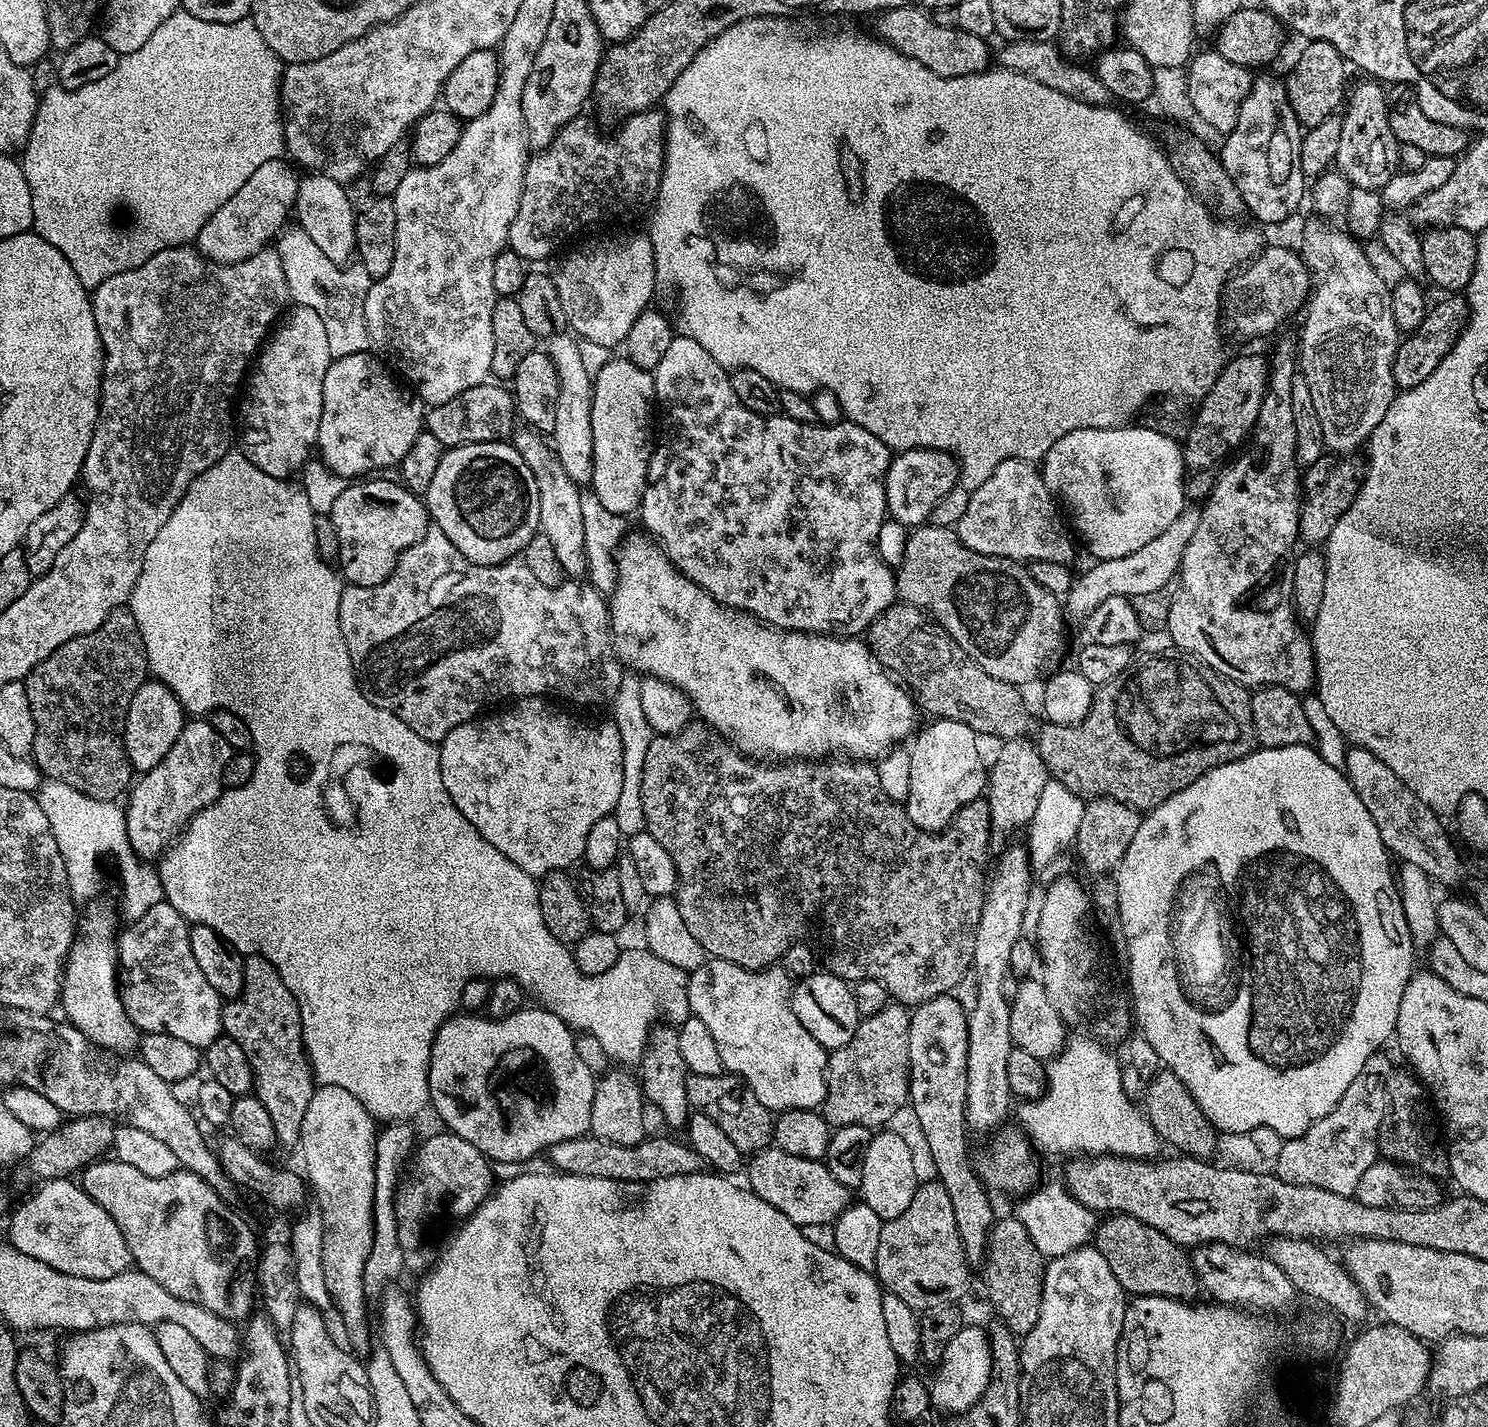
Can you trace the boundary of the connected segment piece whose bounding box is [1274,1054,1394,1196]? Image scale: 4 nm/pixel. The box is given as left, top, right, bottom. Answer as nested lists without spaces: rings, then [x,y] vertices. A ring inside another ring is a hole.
[[[1384,1054],[1372,1056],[1362,1066],[1362,1074],[1346,1086],[1346,1094],[1338,1098],[1334,1110],[1326,1118],[1318,1118],[1300,1136],[1290,1136],[1283,1141],[1278,1154],[1275,1176],[1282,1182],[1298,1186],[1318,1186],[1334,1194],[1352,1196],[1362,1174],[1378,1159],[1378,1134],[1384,1110],[1388,1107],[1386,1082],[1394,1071],[1394,1064]]]

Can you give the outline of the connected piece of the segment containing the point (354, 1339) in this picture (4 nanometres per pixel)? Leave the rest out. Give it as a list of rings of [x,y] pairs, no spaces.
[[[319,1085],[312,1093],[306,1106],[305,1117],[302,1120],[298,1152],[302,1154],[305,1179],[316,1194],[319,1218],[323,1222],[321,1232],[321,1248],[323,1250],[323,1280],[330,1294],[333,1307],[337,1308],[344,1332],[348,1338],[347,1345],[358,1356],[367,1355],[372,1348],[370,1344],[370,1328],[366,1301],[368,1295],[363,1284],[363,1272],[366,1260],[373,1246],[373,1198],[375,1188],[375,1152],[378,1124],[362,1106],[360,1099],[345,1090],[342,1086]]]

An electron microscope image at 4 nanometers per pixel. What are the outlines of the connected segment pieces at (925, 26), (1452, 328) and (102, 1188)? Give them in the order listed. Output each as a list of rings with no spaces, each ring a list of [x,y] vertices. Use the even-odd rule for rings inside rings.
[[[923,7],[890,10],[879,19],[879,39],[904,56],[911,56],[913,60],[922,62],[926,70],[942,78],[962,78],[966,74],[989,71],[989,41],[985,37],[966,34],[966,30],[958,30],[954,26],[942,26]]]
[[[1448,294],[1436,305],[1434,303],[1427,309],[1425,317],[1415,331],[1405,335],[1399,341],[1397,352],[1393,360],[1393,380],[1397,389],[1407,390],[1426,382],[1430,374],[1450,354],[1452,347],[1458,342],[1458,338],[1464,333],[1464,325],[1468,322],[1468,301],[1463,295]]]
[[[100,1158],[95,1163],[89,1164],[79,1173],[78,1183],[84,1192],[90,1196],[102,1208],[110,1214],[111,1218],[118,1224],[118,1228],[122,1232],[123,1238],[126,1240],[126,1246],[132,1255],[132,1264],[139,1271],[150,1274],[150,1278],[154,1278],[154,1282],[158,1282],[158,1286],[166,1286],[166,1290],[170,1290],[170,1294],[174,1294],[182,1300],[193,1300],[200,1304],[206,1310],[224,1316],[233,1322],[247,1321],[254,1312],[252,1303],[258,1300],[258,1283],[257,1269],[258,1261],[261,1257],[261,1245],[258,1243],[258,1236],[252,1233],[252,1228],[232,1209],[233,1205],[227,1200],[223,1200],[219,1194],[211,1188],[205,1180],[198,1174],[187,1170],[177,1170],[166,1174],[162,1178],[150,1178],[150,1174],[142,1174],[142,1170],[137,1170],[135,1166],[126,1166],[126,1162],[115,1158]]]

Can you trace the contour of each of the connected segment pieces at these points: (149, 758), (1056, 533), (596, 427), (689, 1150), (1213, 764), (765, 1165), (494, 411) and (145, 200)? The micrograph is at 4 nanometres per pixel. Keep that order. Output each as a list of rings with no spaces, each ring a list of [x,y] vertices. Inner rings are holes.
[[[149,678],[142,686],[138,686],[134,698],[130,698],[130,710],[126,710],[124,723],[124,749],[133,773],[143,774],[154,770],[154,766],[166,758],[170,746],[174,746],[178,734],[182,734],[185,723],[184,708],[161,680]]]
[[[1003,460],[993,472],[987,473],[982,486],[969,495],[966,514],[958,518],[954,531],[967,548],[987,556],[1001,556],[1017,562],[1045,560],[1066,565],[1071,565],[1076,556],[1073,533],[1052,491],[1046,486],[1041,469],[1030,460]]]
[[[627,358],[621,360],[608,360],[600,368],[600,373],[595,373],[592,382],[592,433],[594,434],[594,454],[592,455],[592,483],[591,491],[595,492],[598,502],[602,502],[602,506],[606,506],[606,510],[610,510],[614,514],[627,517],[628,512],[635,513],[640,506],[640,499],[644,493],[644,487],[648,485],[648,460],[652,456],[654,428],[652,432],[652,408],[654,412],[654,401],[656,399],[656,381],[653,373],[646,369],[639,368]]]
[[[593,1136],[570,1138],[561,1144],[546,1149],[546,1157],[557,1173],[565,1176],[585,1176],[586,1178],[610,1178],[622,1182],[654,1182],[658,1178],[678,1178],[678,1174],[694,1174],[705,1171],[702,1154],[698,1154],[691,1144],[683,1139],[671,1140],[668,1136],[652,1136],[637,1144],[606,1142]]]
[[[1175,655],[1148,656],[1130,663],[1112,681],[1095,689],[1092,705],[1082,722],[1041,723],[1034,743],[1049,777],[1085,802],[1105,796],[1147,814],[1166,802],[1166,798],[1186,790],[1202,774],[1249,756],[1257,747],[1249,689],[1219,676],[1201,660]]]
[[[775,1146],[755,1153],[747,1168],[749,1188],[800,1227],[834,1223],[852,1200],[851,1191],[830,1174],[823,1161],[797,1158]]]
[[[485,382],[474,386],[458,394],[458,398],[450,398],[450,402],[431,405],[426,412],[426,430],[434,434],[434,438],[438,438],[445,449],[478,442],[507,441],[517,424],[516,400],[511,391],[500,382]]]
[[[176,11],[170,18],[166,18],[166,22],[162,22],[162,26],[158,26],[158,30],[154,30],[154,34],[150,34],[150,38],[146,38],[146,42],[142,42],[142,46],[138,46],[138,50],[119,57],[114,70],[110,70],[110,74],[106,74],[86,86],[78,86],[74,89],[57,86],[39,97],[36,105],[36,117],[30,130],[30,138],[22,149],[22,155],[24,155],[22,167],[26,182],[30,186],[30,198],[32,199],[32,228],[39,236],[46,238],[46,242],[50,242],[50,246],[58,246],[58,250],[62,250],[66,262],[70,262],[70,266],[74,266],[74,274],[78,274],[78,282],[82,282],[82,286],[89,290],[96,288],[102,282],[106,282],[106,278],[114,278],[116,274],[122,274],[142,266],[151,256],[158,254],[162,250],[191,245],[195,241],[196,235],[200,233],[201,226],[214,214],[214,210],[218,210],[218,206],[222,206],[222,202],[234,198],[234,194],[238,194],[238,190],[242,190],[242,186],[246,183],[246,178],[250,178],[250,174],[254,174],[254,170],[258,170],[258,166],[262,166],[262,162],[279,160],[285,155],[284,118],[280,111],[281,75],[282,61],[274,54],[274,50],[270,50],[270,46],[266,46],[262,34],[258,34],[258,26],[254,26],[254,22],[250,18],[245,18],[238,22],[206,22],[202,18],[194,18],[194,14],[189,12]]]

